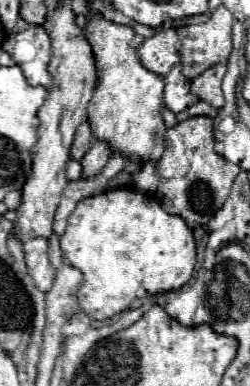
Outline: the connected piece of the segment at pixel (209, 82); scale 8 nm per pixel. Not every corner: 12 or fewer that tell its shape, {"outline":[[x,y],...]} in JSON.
{"outline":[[226,65],[210,67],[192,81],[192,95],[220,109]]}

